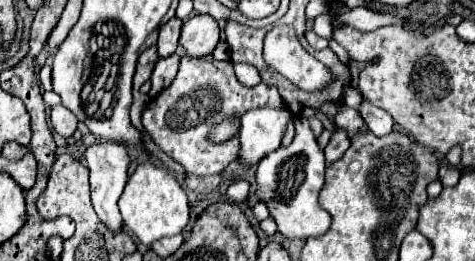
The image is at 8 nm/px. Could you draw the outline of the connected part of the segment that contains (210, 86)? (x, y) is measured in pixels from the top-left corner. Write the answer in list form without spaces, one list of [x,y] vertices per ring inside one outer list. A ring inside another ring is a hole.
[[[182,57],[176,79],[168,89],[164,89],[142,113],[142,125],[152,135],[154,143],[176,163],[180,163],[186,173],[192,175],[214,175],[222,173],[238,155],[238,137],[226,141],[226,145],[210,145],[208,133],[212,125],[230,117],[232,113],[246,113],[256,107],[282,107],[282,97],[274,85],[258,83],[254,87],[242,85],[234,77],[232,63],[220,63],[212,57]]]

